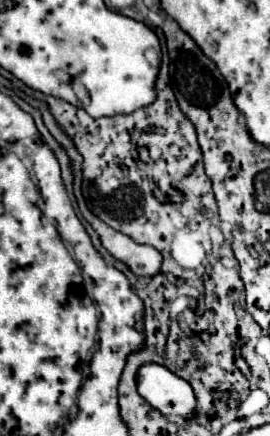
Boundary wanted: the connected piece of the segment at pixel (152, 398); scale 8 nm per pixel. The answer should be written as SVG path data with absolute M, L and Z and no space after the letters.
M145 364L137 372L139 394L163 416L195 416L195 394L187 380L175 376L161 364Z

